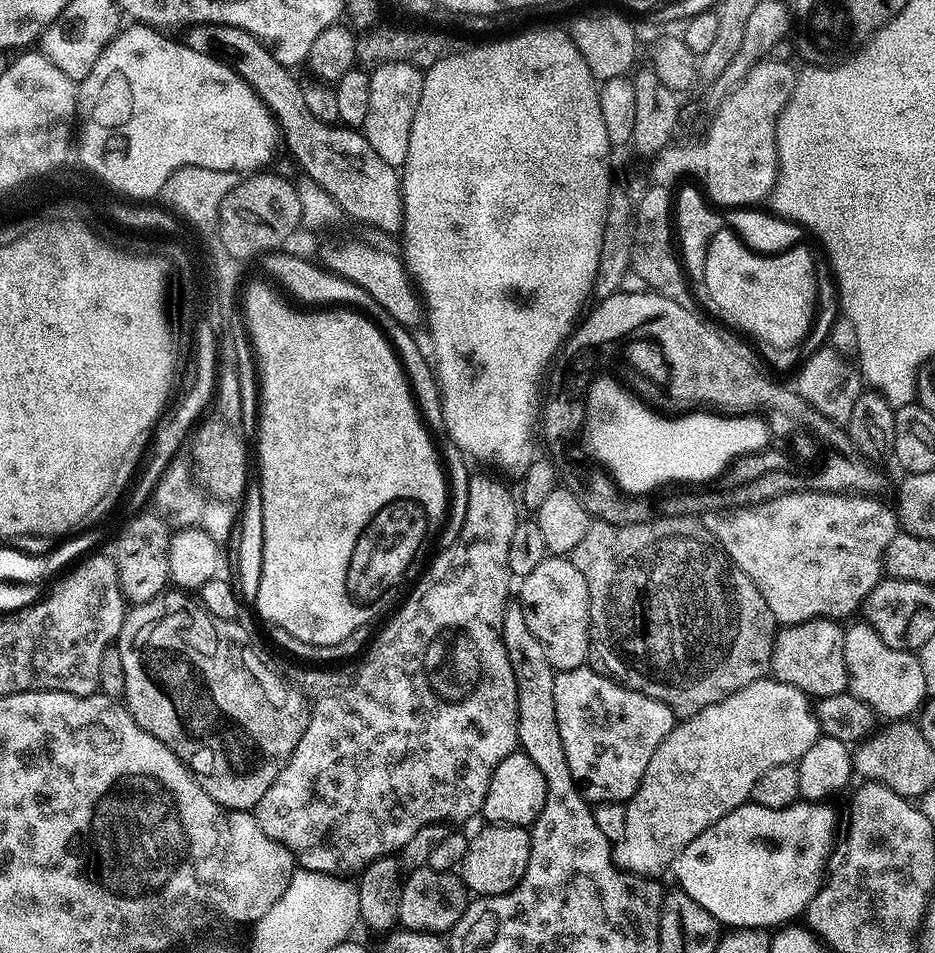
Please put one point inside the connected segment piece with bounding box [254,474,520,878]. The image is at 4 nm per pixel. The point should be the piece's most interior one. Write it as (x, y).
(413, 740)

